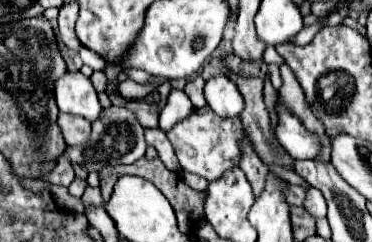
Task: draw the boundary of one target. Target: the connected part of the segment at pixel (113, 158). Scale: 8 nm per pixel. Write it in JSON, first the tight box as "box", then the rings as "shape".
{"box":[65,107,145,173],"shape":[[[109,107],[101,111],[101,117],[93,123],[89,143],[85,145],[69,145],[65,149],[65,155],[71,163],[83,165],[87,173],[99,173],[103,165],[129,165],[145,155],[145,139],[143,139],[143,127],[135,119],[133,113],[129,113],[125,107]]]}

